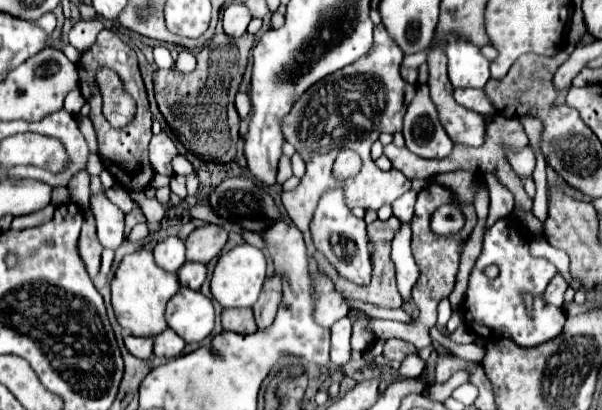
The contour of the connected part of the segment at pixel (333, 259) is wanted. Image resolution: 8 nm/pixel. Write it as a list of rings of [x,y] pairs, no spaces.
[[[328,189],[324,193],[324,197],[320,197],[312,223],[310,223],[310,231],[312,231],[312,241],[314,241],[316,249],[326,255],[326,259],[338,269],[338,273],[342,277],[346,277],[348,281],[358,283],[358,285],[370,283],[372,265],[370,265],[370,253],[368,253],[366,223],[364,223],[364,219],[354,217],[350,213],[350,209],[346,207],[344,189]]]

